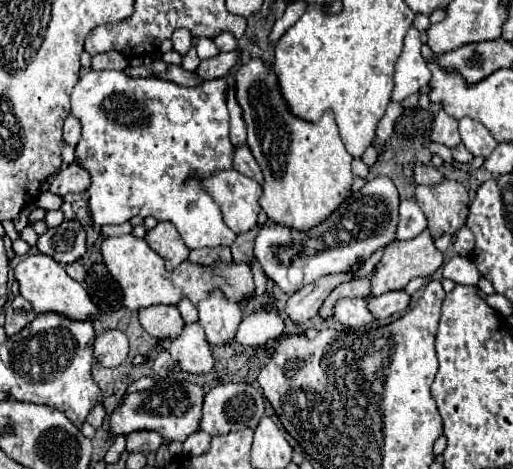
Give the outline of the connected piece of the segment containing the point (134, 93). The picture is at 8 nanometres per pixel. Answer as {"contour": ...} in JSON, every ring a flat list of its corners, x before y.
{"contour":[[89,71,71,93,71,113,79,117,83,135,75,147,75,159,91,177,89,211,93,223,121,225,135,215,155,217,157,221,171,221,181,233,189,249,229,247,235,233,225,225,219,205,203,187,203,179,219,171,233,169,235,147,229,141,229,113,225,103,225,79,205,81,199,87,181,87,157,77,129,77,123,71]]}

